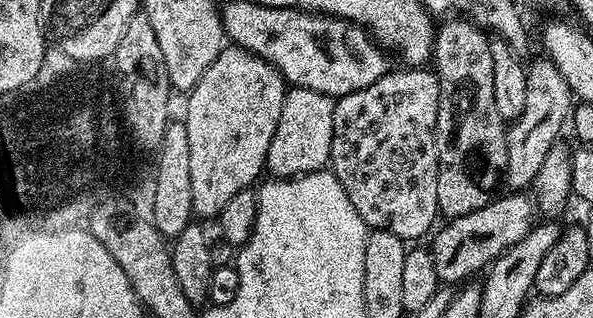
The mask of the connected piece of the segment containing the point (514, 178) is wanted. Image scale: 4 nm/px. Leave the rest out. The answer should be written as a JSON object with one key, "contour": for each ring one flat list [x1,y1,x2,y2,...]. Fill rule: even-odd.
{"contour":[[549,58,535,60,526,69,527,89,523,112,507,128,507,170,505,184,511,190,523,190,534,185,545,154,560,139,559,131,565,128,573,111,573,97,565,78]]}

